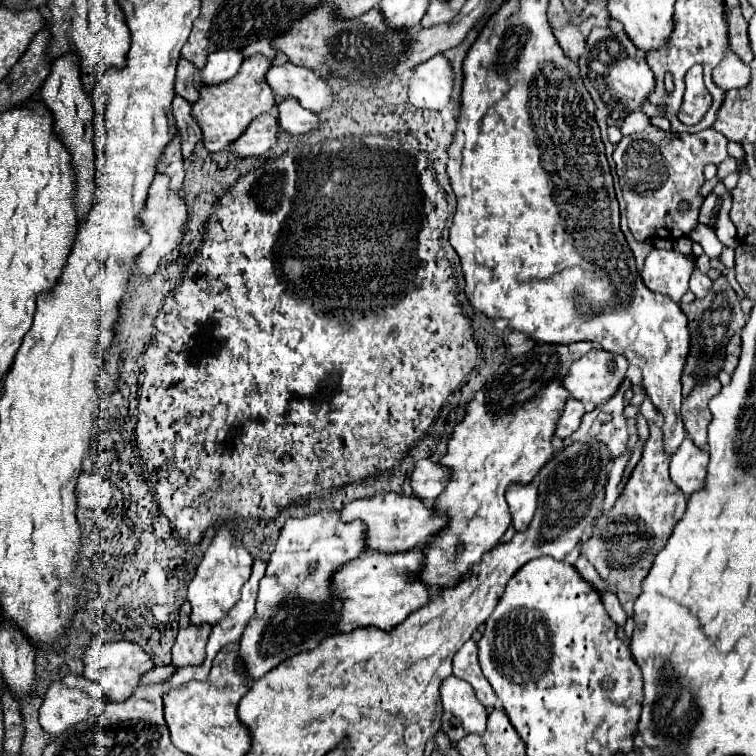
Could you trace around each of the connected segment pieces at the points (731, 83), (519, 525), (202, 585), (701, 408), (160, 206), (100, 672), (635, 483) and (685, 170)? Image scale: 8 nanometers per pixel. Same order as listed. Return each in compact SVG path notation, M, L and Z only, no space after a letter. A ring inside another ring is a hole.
M727 46L725 60L721 60L721 64L713 70L713 82L723 90L731 90L749 84L749 80L751 80L751 68L741 60L737 60L731 46Z
M513 484L507 492L507 504L513 518L513 528L525 532L535 508L537 508L537 488L533 484Z
M221 526L207 548L203 560L199 562L195 576L189 584L189 602L191 602L191 620L193 624L217 624L221 618L229 614L233 604L237 604L237 596L241 596L241 586L249 580L251 576L251 564L253 558L245 550L243 544L237 544L233 540L233 532L229 526Z
M717 378L705 380L705 384L693 388L693 392L687 398L683 398L681 404L681 418L685 430L689 438L695 442L695 446L701 450L707 450L707 426L711 420L711 412L707 404L719 390L721 390L721 382Z
M155 176L151 186L149 186L149 196L145 202L145 208L141 212L141 224L145 224L145 230L151 236L149 246L137 256L137 264L133 266L133 274L137 276L149 276L159 268L159 260L169 254L181 240L185 232L185 222L187 222L187 206L183 198L169 188L169 178L167 176Z
M97 636L83 654L83 676L97 682L113 702L125 702L137 688L139 678L153 668L151 658L141 646L127 640L105 640Z
M649 424L649 432L651 434L645 442L643 456L623 484L615 506L607 514L599 514L595 518L593 534L583 544L583 554L595 566L601 580L615 586L615 594L627 616L633 616L633 604L641 594L641 582L653 566L655 552L665 548L675 524L681 520L687 508L685 494L673 484L669 476L671 456L663 448L659 426Z
M647 126L639 134L623 136L613 152L613 160L617 166L623 198L627 202L627 222L631 234L641 242L649 238L677 240L681 236L687 236L697 226L699 206L703 204L699 198L699 188L705 182L703 168L707 164L721 164L725 158L727 158L727 138L713 128L701 130L697 134L675 134L671 130L659 130L655 126ZM683 200L689 202L689 208L685 212L679 210L679 204Z

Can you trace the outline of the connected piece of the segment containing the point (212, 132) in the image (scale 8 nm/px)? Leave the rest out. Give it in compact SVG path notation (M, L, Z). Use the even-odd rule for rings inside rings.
M255 54L243 60L241 70L231 80L213 86L195 84L199 90L199 100L193 104L193 118L203 130L203 146L209 152L227 150L231 142L245 132L245 128L253 118L271 112L277 106L269 84L265 84L265 72L269 70L269 66L271 62L265 56Z

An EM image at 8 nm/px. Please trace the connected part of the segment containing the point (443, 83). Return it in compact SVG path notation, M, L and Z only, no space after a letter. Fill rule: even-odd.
M443 54L429 58L415 68L409 80L409 102L415 108L441 110L447 106L453 88L453 74L449 60Z

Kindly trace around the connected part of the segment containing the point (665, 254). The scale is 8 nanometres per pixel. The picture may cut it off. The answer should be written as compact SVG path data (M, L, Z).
M651 250L645 258L641 278L649 290L669 294L675 302L689 290L693 262L677 250Z

